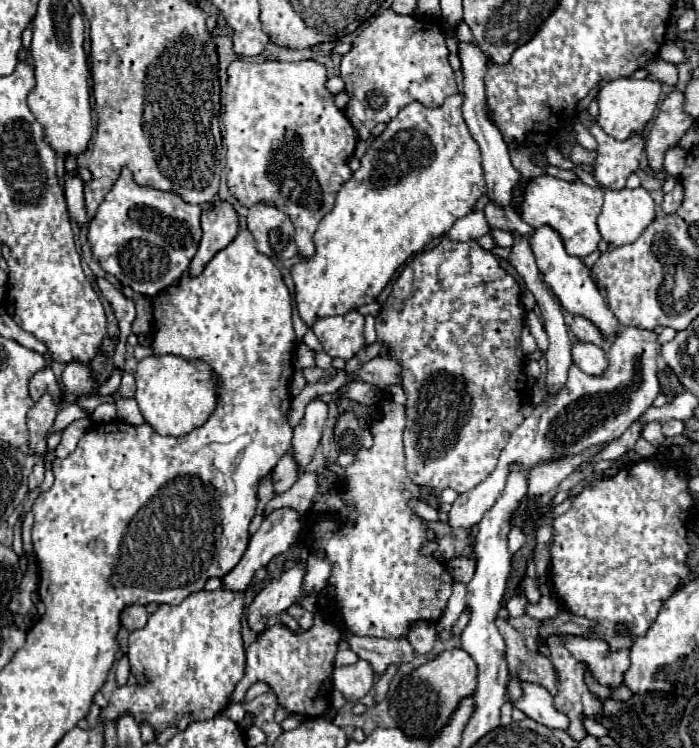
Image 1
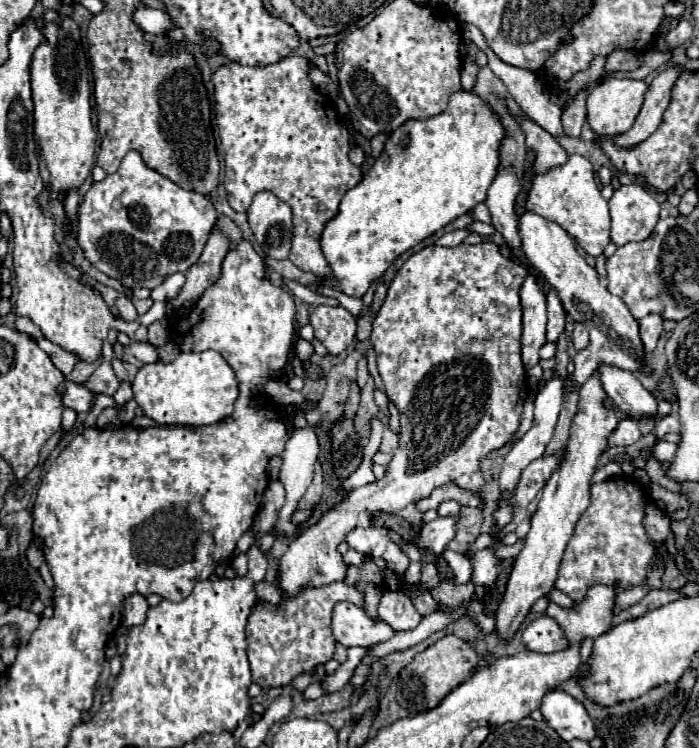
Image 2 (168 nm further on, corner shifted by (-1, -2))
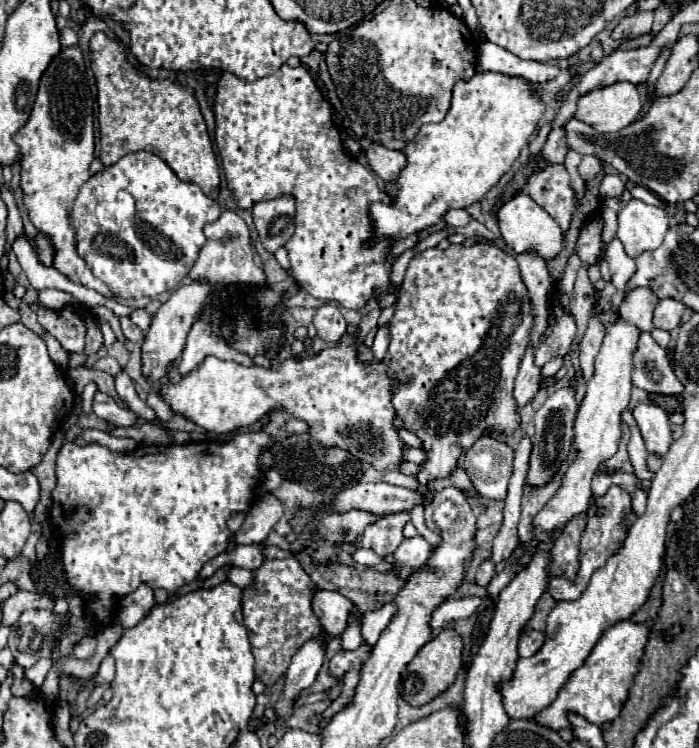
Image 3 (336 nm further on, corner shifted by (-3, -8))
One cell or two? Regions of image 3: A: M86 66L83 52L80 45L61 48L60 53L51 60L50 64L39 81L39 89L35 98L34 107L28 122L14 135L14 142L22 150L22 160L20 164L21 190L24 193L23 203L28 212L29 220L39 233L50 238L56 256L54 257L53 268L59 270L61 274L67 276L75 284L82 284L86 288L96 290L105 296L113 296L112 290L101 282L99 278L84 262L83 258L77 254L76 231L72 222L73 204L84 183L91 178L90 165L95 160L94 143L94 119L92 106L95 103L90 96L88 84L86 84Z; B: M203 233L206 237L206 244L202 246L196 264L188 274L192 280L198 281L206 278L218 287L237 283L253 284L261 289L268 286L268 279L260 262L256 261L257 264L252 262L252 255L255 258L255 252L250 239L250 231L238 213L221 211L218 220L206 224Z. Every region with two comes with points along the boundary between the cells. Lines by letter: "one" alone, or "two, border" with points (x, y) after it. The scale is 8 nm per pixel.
A: one
B: one

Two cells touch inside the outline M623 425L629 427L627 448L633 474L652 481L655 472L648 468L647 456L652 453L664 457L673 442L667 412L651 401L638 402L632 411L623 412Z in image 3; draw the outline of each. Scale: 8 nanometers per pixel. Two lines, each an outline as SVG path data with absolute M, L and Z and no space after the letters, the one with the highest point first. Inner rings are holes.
M651 401L638 402L631 412L648 453L664 457L673 442L667 412Z
M630 410L623 412L623 425L629 427L630 437L627 448L629 459L633 466L633 474L640 480L652 481L655 472L652 472L652 470L648 468L647 456L649 456L649 453Z

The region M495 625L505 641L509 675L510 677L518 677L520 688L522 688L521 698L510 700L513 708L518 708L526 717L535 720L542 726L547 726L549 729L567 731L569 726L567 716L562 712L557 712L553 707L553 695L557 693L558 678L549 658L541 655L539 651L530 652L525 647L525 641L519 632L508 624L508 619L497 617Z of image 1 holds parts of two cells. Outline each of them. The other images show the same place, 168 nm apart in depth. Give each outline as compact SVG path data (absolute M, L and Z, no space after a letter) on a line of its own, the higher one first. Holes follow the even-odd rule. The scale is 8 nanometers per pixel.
M497 617L495 625L505 641L510 677L543 686L551 695L557 693L558 678L549 658L539 651L530 652L519 632L508 624L508 619Z
M520 681L522 696L518 700L510 700L513 708L518 708L526 717L535 720L549 729L567 731L569 720L562 712L557 712L553 707L553 695L531 682Z

